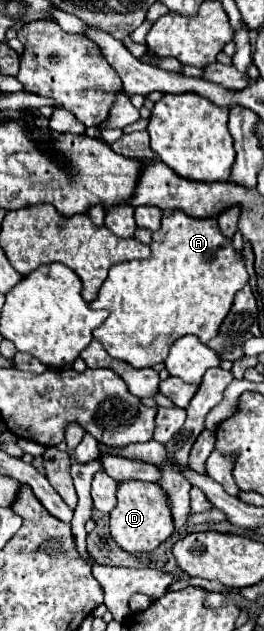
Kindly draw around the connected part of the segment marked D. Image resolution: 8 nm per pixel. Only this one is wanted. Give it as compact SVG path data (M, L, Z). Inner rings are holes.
M122 481L118 487L118 505L110 513L110 533L114 541L130 551L154 551L164 539L168 539L174 533L174 521L172 511L168 509L164 489L160 489L156 483L144 483L144 481Z

